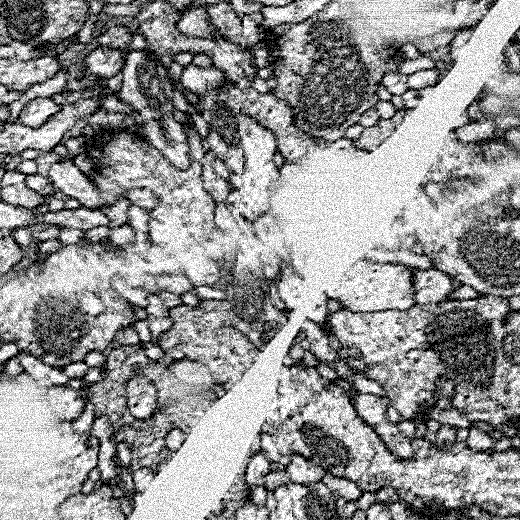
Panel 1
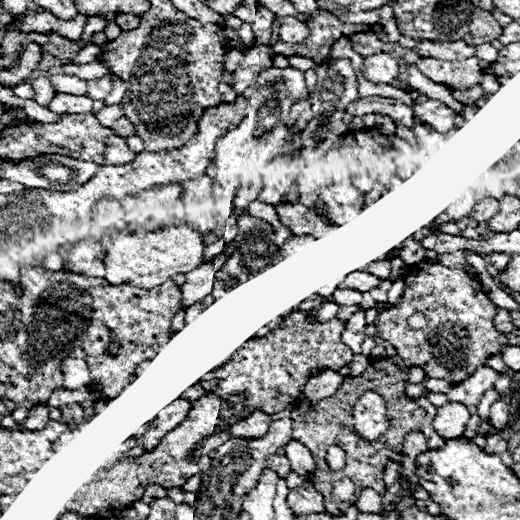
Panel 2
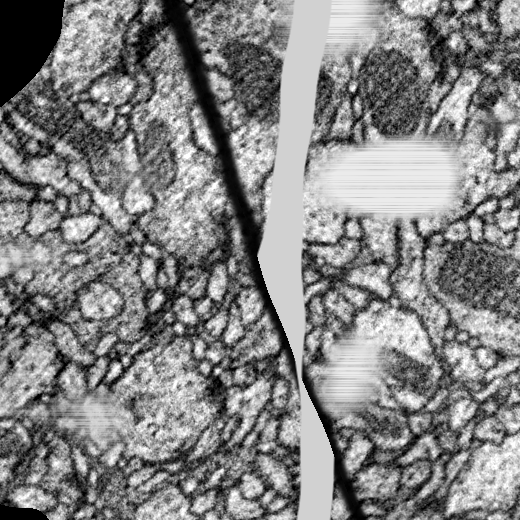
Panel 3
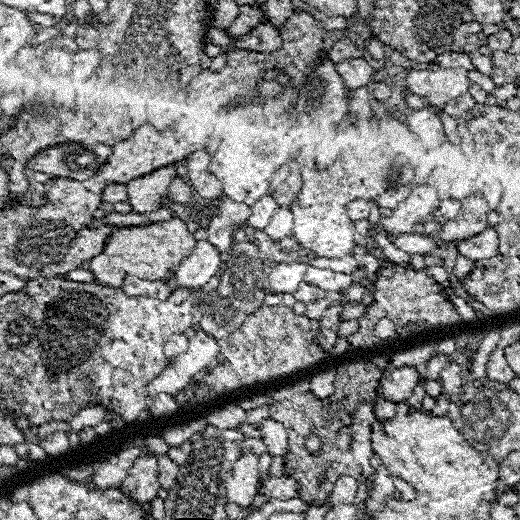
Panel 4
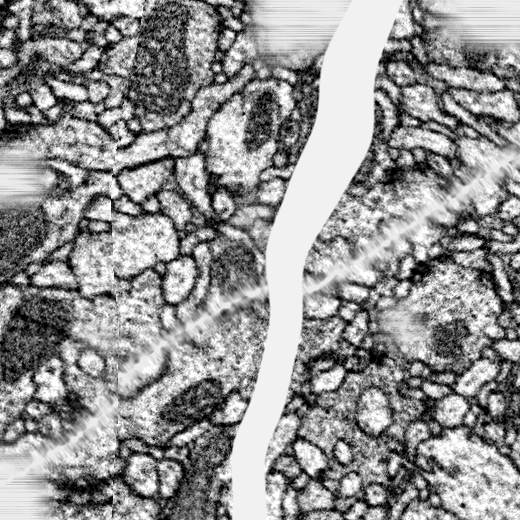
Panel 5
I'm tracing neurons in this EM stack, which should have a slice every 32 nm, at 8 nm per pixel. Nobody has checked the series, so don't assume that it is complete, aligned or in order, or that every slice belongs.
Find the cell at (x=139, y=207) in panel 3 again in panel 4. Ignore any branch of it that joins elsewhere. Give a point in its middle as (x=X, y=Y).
(x=229, y=416)

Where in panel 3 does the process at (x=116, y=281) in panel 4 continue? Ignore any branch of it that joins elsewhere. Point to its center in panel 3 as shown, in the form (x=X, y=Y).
(x=342, y=123)

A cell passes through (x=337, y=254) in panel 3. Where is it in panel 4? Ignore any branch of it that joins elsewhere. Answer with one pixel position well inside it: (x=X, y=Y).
(x=180, y=192)

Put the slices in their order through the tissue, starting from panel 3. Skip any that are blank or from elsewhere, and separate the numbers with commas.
3, 5, 2, 1, 4

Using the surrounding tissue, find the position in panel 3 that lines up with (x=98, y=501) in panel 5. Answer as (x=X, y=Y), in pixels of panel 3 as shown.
(x=123, y=47)

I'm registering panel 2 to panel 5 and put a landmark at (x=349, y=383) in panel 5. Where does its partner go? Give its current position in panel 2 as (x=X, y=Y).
(x=345, y=387)

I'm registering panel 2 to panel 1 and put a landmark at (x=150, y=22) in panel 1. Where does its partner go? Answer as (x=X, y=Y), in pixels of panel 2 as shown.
(x=331, y=30)

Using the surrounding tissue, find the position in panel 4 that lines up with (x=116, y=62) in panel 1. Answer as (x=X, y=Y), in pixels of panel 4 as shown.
(x=346, y=76)

